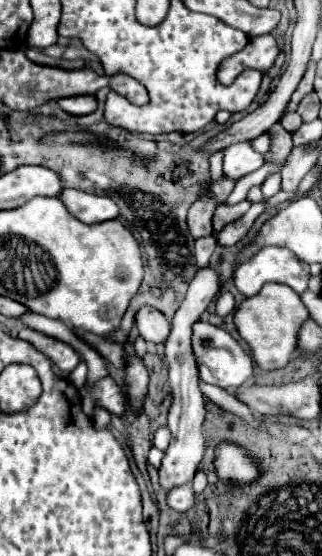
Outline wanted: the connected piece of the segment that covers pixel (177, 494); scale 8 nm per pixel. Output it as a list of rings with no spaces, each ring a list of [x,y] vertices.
[[[187,484],[187,486],[179,486],[179,488],[171,490],[171,492],[167,494],[167,502],[169,502],[169,506],[171,506],[173,510],[177,510],[177,512],[187,512],[187,510],[191,510],[193,504],[195,504],[193,486]]]

